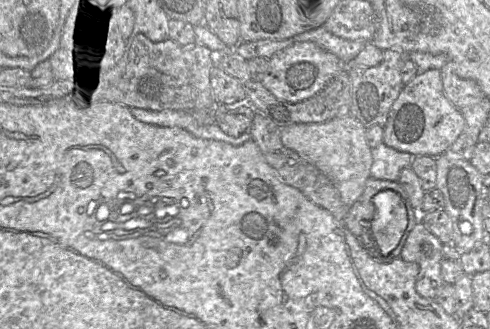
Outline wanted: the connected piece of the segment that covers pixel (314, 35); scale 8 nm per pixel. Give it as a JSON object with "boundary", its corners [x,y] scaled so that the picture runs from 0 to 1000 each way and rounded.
{"boundary":[[[667,61],[645,85],[598,109],[600,125],[639,125],[671,158],[684,164],[700,188],[722,179],[745,143],[747,122],[712,122],[682,106],[667,91]]]}

